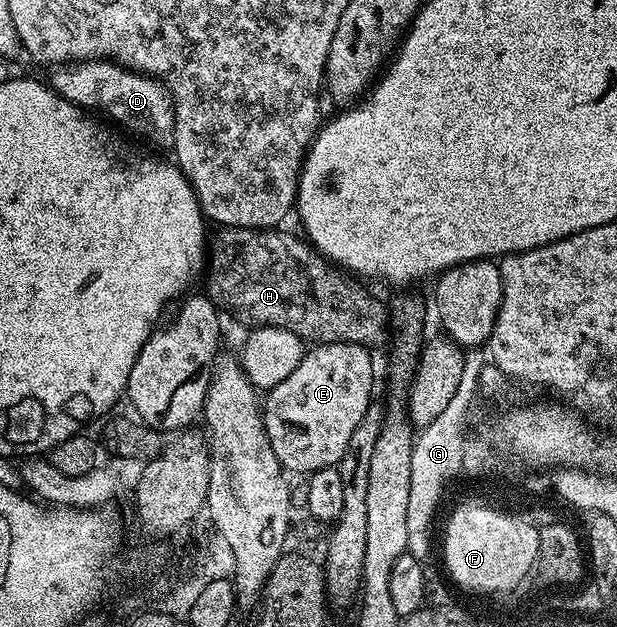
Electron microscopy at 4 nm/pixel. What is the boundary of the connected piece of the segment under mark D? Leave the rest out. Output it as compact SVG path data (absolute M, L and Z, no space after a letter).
M113 59L67 63L51 73L54 74L48 77L50 88L73 105L98 115L107 113L111 122L119 121L124 128L158 145L169 146L173 142L174 100L170 97L170 90L159 78L136 73Z

